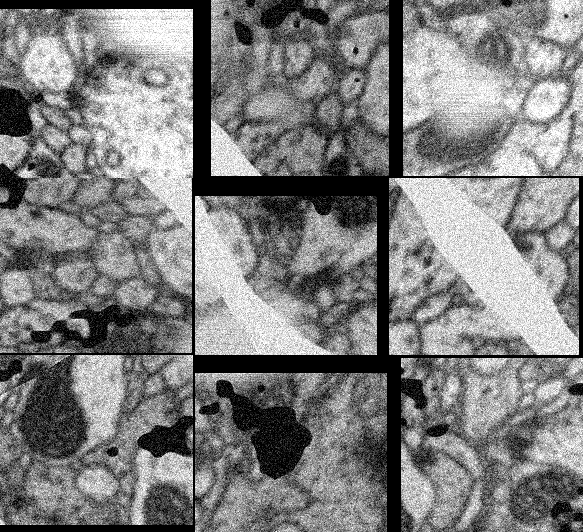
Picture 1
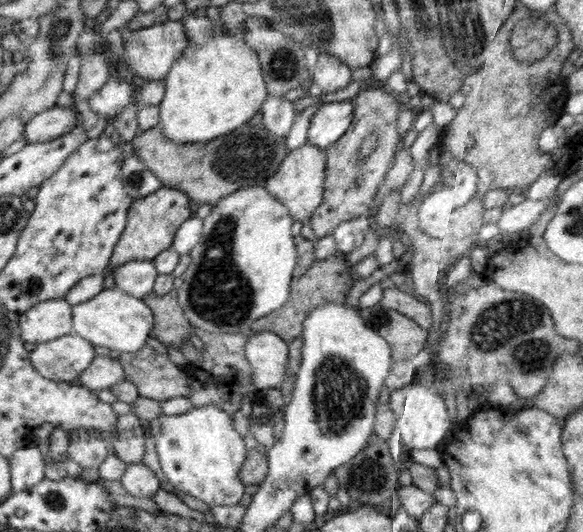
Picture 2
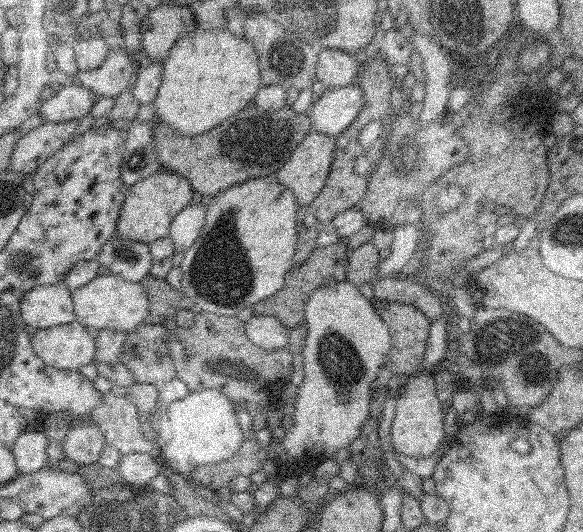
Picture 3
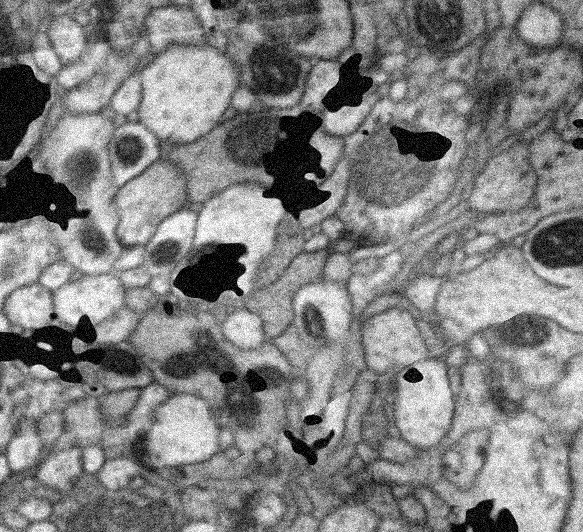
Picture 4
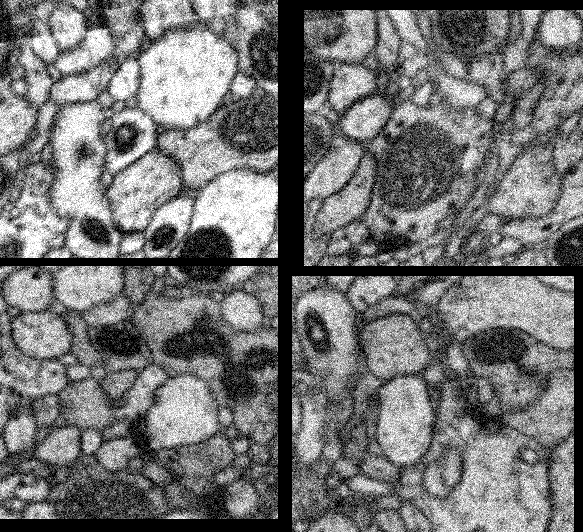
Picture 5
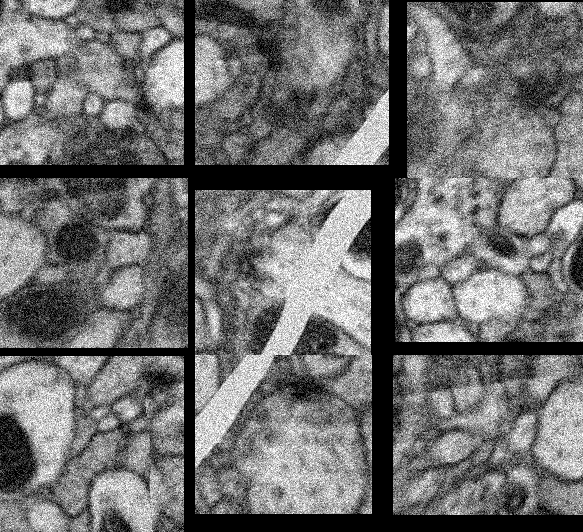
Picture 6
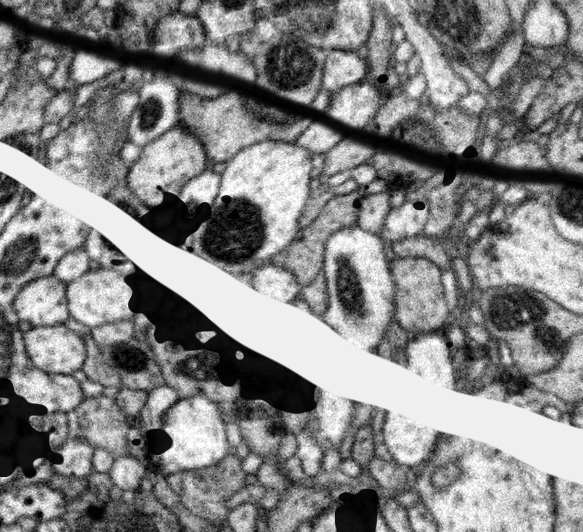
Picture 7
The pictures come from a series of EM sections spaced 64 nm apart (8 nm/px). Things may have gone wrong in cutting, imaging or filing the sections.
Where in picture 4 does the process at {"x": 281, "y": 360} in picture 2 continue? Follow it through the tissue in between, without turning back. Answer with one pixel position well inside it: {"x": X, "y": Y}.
{"x": 243, "y": 327}

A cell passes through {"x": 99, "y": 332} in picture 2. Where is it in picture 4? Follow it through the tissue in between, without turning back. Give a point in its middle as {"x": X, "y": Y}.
{"x": 86, "y": 303}

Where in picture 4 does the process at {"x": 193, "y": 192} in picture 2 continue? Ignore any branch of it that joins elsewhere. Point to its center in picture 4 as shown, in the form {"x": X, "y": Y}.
{"x": 261, "y": 147}

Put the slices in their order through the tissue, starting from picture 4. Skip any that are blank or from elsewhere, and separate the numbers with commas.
4, 5, 7, 6, 3, 1, 2

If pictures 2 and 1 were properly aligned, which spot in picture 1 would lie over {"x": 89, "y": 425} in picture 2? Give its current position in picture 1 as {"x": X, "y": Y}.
{"x": 76, "y": 248}

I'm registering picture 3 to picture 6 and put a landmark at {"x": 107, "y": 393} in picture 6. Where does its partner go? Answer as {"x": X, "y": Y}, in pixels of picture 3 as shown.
{"x": 328, "y": 209}

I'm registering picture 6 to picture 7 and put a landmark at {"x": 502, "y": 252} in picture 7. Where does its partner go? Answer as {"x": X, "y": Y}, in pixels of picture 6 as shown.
{"x": 264, "y": 273}

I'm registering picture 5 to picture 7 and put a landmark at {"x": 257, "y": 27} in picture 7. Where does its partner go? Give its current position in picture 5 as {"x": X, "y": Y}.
{"x": 241, "y": 13}

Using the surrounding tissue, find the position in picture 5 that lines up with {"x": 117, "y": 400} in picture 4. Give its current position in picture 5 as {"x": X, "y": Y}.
{"x": 114, "y": 381}

